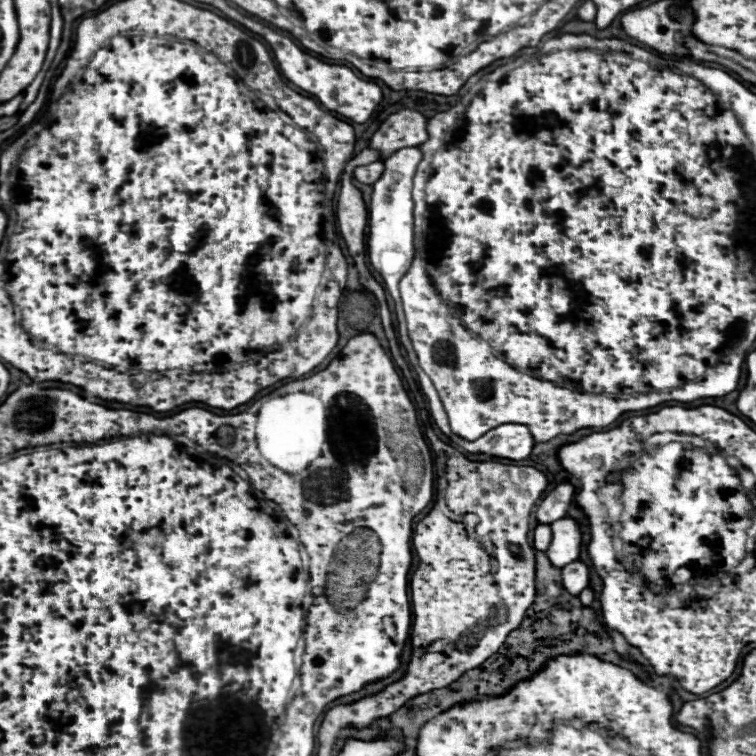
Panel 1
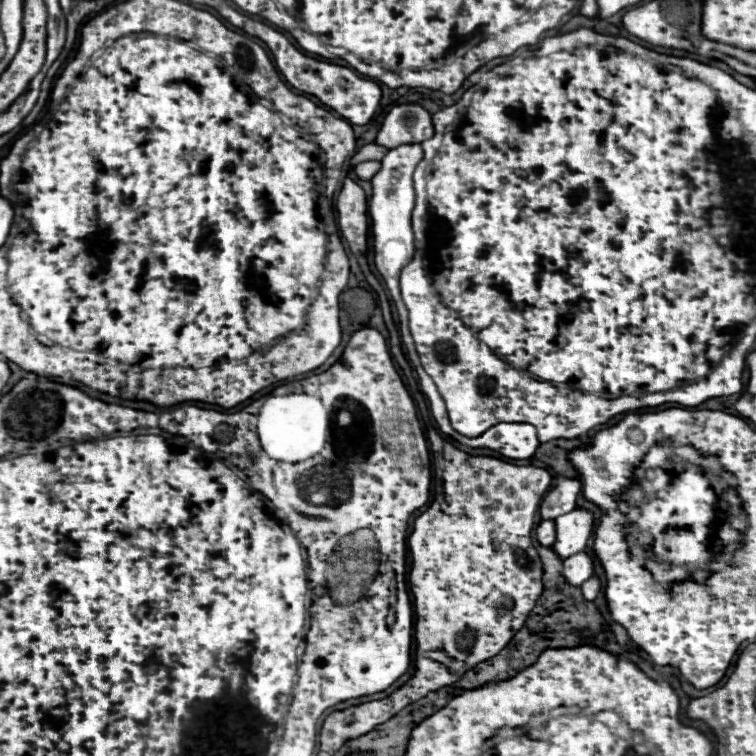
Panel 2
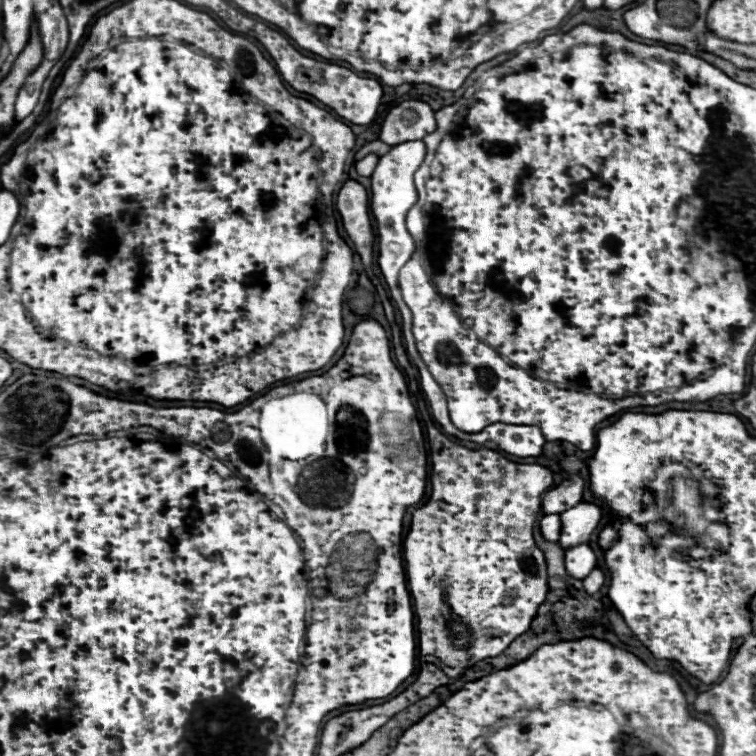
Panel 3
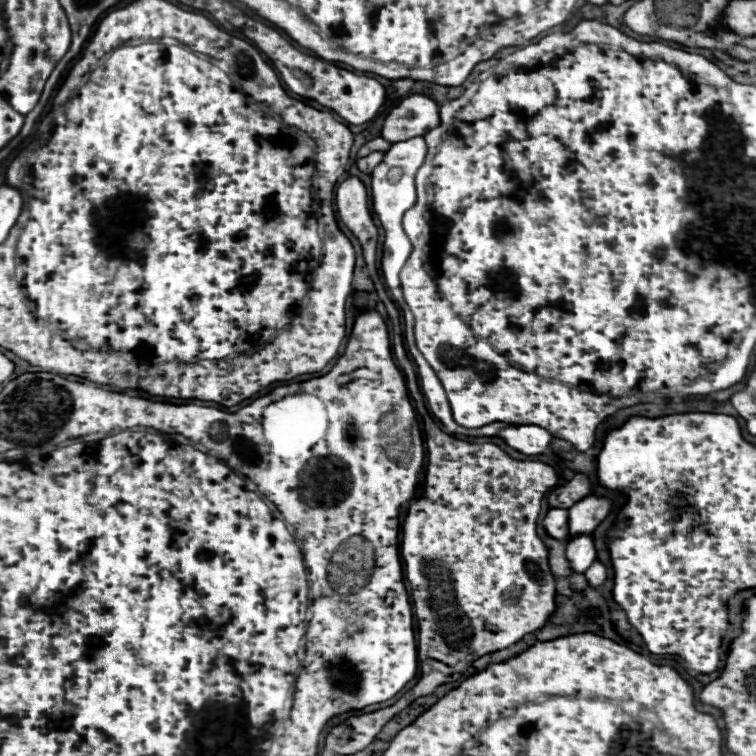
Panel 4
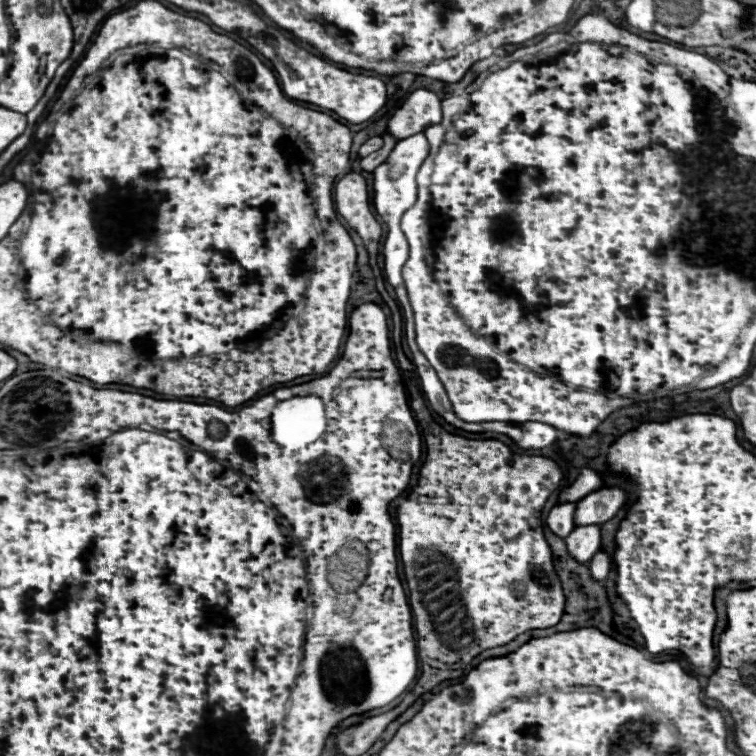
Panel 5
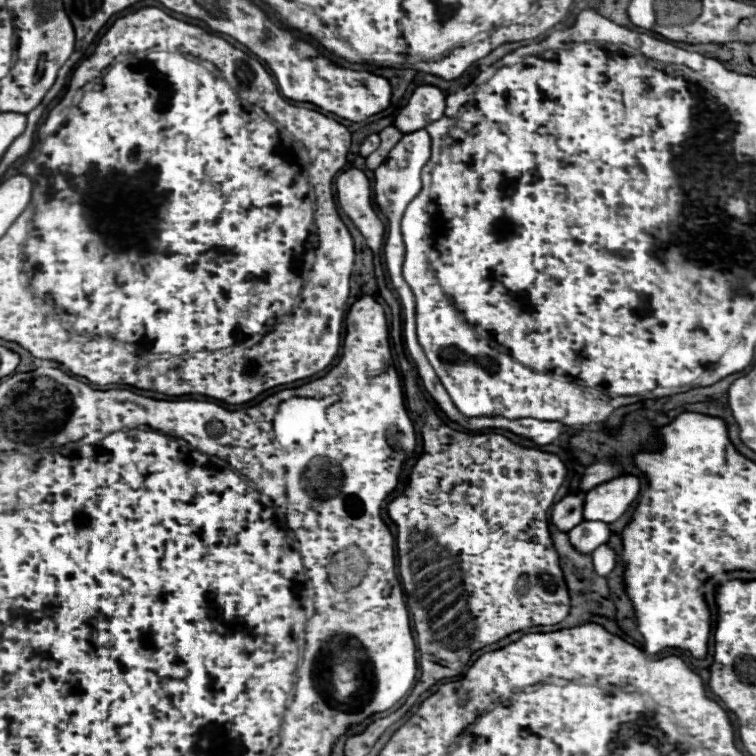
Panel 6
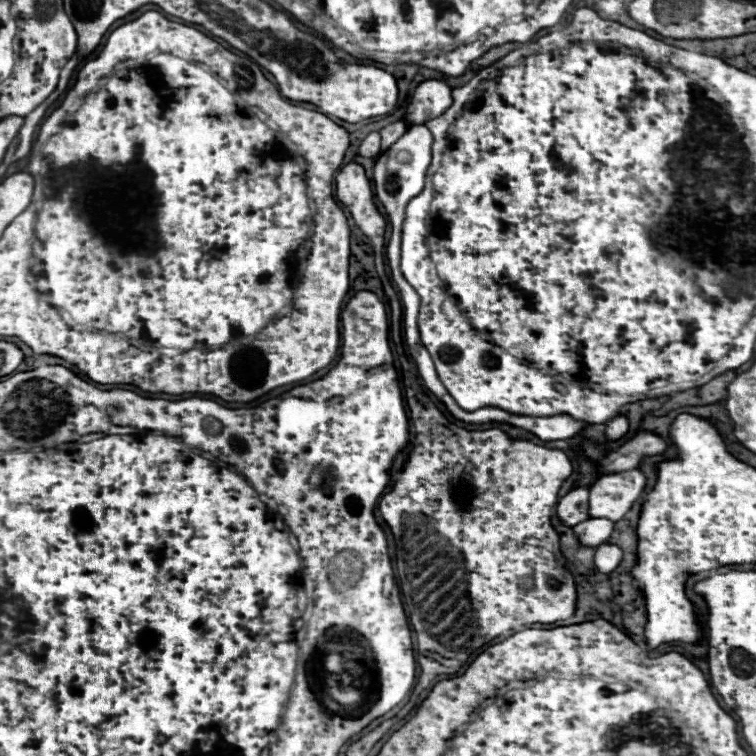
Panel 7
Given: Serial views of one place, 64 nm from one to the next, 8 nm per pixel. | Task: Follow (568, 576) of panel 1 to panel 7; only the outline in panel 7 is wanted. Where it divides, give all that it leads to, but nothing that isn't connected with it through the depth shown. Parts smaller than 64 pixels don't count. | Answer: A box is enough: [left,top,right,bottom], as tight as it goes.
[574,518,614,546]

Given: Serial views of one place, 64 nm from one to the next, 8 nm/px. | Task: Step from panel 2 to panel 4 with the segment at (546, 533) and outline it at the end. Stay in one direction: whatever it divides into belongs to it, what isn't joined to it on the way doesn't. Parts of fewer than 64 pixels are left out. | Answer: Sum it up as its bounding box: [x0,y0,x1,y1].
[544,508,570,540]

